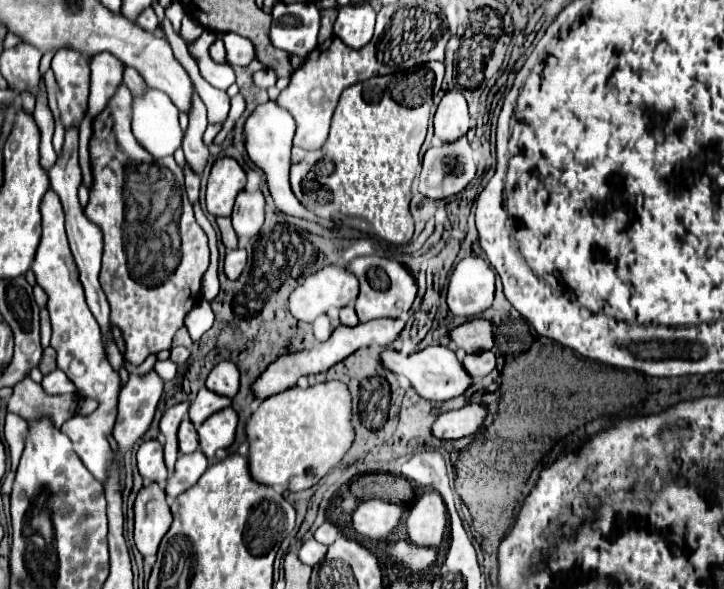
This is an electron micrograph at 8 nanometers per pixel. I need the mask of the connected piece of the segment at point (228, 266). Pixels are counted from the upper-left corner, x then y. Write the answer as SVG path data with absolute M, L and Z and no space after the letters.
M234 249L226 255L224 261L224 273L228 279L238 279L246 267L246 251L244 249Z

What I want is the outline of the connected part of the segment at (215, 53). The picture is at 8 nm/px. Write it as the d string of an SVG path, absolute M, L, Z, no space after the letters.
M220 37L212 43L212 47L210 47L210 57L212 57L214 61L218 61L218 63L226 63L226 49L224 49L224 43L222 43Z

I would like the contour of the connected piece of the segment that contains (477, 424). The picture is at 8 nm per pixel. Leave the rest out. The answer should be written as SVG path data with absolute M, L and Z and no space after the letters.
M470 403L458 411L448 411L442 413L434 427L432 433L438 439L460 439L466 435L476 435L484 421L488 417L488 407L482 403Z

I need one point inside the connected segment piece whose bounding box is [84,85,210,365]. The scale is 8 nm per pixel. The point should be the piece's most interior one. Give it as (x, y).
(155, 254)

